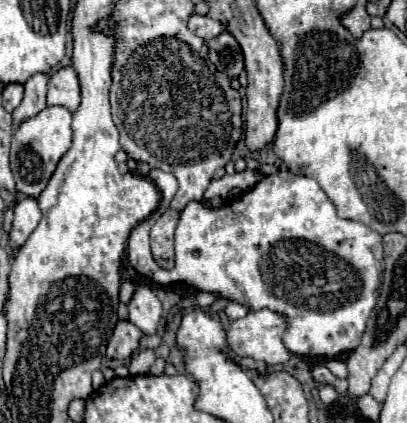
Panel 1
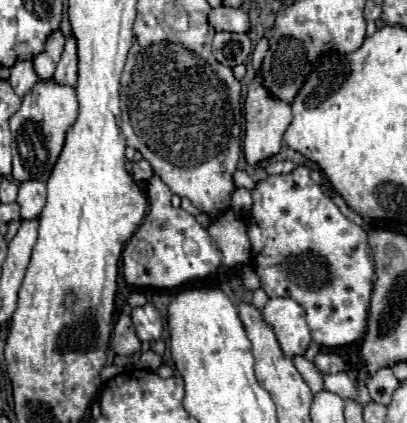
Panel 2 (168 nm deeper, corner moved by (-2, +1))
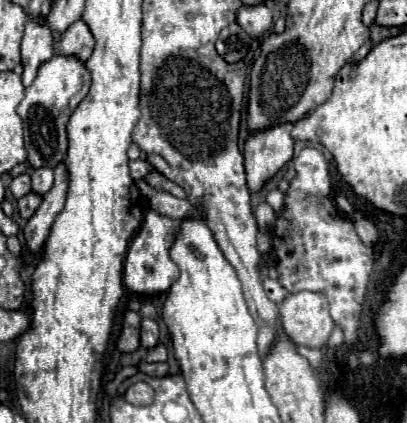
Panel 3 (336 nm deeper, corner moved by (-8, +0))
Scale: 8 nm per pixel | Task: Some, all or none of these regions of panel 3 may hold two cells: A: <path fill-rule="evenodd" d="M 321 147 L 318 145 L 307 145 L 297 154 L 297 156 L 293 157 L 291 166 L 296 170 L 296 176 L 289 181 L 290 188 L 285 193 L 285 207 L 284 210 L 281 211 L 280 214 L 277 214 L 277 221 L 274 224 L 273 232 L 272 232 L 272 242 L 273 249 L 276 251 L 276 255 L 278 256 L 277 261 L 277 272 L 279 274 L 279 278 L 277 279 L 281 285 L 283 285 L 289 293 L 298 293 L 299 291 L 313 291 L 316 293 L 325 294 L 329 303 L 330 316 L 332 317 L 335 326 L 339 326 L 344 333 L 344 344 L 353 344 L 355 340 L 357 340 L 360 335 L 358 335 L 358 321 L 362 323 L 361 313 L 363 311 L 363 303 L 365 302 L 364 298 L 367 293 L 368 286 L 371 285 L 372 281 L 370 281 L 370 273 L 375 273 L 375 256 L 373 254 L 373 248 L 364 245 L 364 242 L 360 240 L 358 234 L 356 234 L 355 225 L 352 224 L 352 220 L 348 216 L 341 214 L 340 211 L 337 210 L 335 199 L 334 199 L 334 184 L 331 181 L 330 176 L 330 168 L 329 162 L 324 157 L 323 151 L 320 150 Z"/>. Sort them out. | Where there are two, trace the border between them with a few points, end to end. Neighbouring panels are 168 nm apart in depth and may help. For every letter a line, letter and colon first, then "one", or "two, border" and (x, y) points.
A: one

